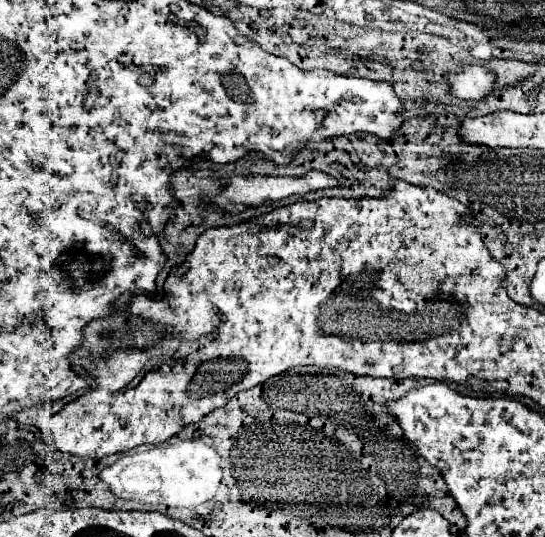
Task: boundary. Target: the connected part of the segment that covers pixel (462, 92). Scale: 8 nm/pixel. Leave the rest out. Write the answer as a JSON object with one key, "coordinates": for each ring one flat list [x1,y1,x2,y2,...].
{"coordinates":[[464,67,458,73,452,73,448,77,448,83,452,85,452,93,460,99,482,99,490,93,494,75,486,71,484,67]]}

